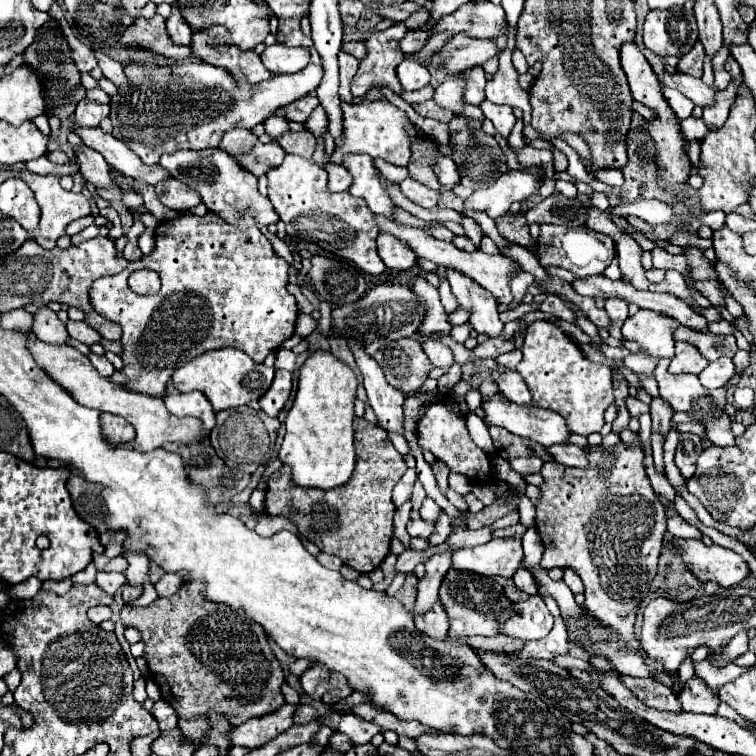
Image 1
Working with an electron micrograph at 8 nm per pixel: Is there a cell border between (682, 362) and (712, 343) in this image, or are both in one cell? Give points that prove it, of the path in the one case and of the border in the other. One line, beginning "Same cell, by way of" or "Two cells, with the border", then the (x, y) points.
Two cells, with the border (675, 341), (684, 341), (695, 346), (700, 351), (700, 354), (709, 362)

